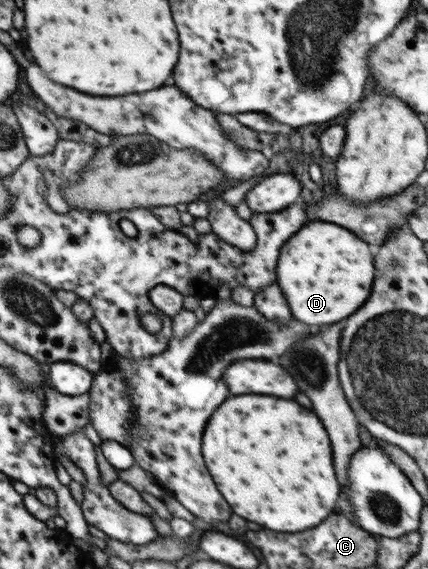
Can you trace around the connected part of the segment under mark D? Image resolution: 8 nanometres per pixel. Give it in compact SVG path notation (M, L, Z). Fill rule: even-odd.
M310 222L298 230L280 250L278 260L278 284L290 304L292 316L304 324L334 324L354 314L370 296L374 282L374 262L368 244L350 230L332 222Z

